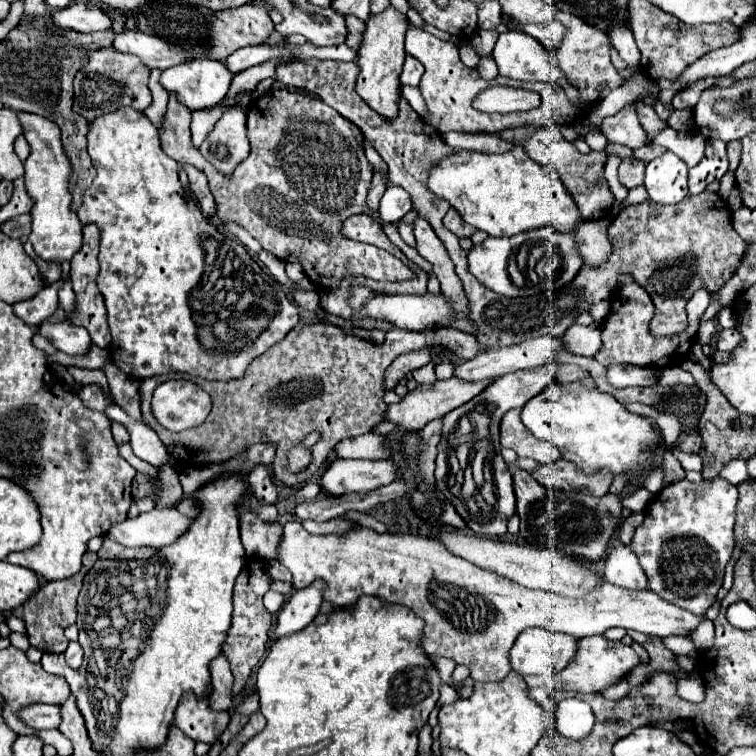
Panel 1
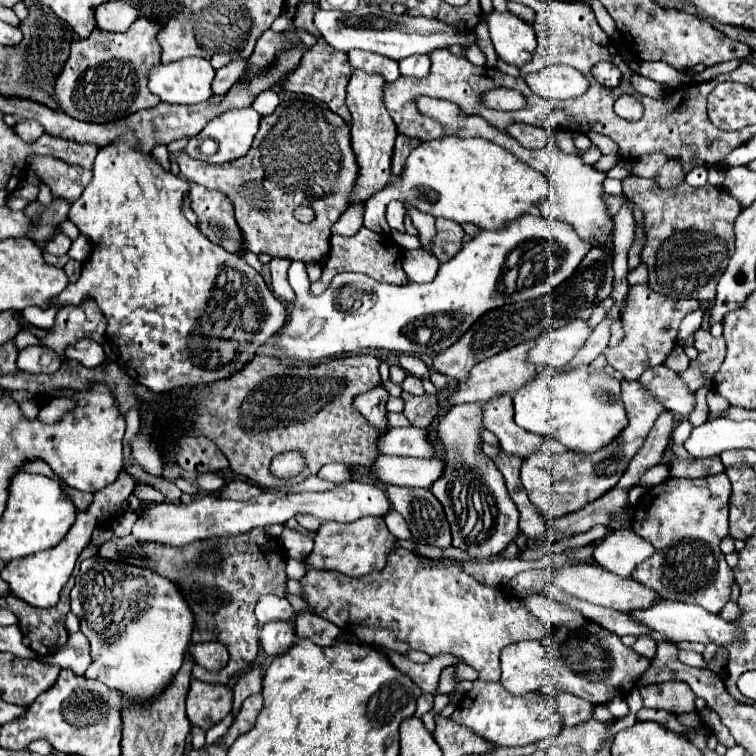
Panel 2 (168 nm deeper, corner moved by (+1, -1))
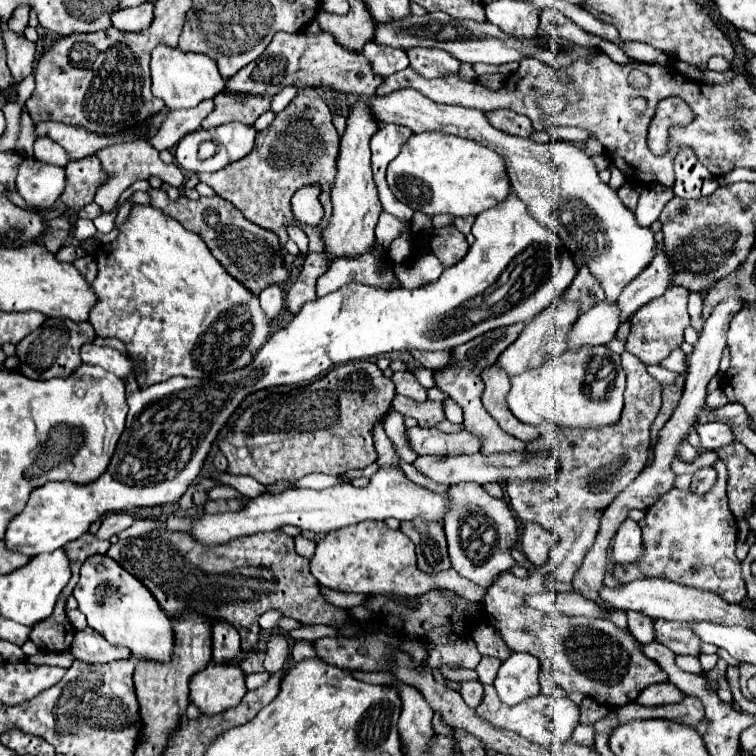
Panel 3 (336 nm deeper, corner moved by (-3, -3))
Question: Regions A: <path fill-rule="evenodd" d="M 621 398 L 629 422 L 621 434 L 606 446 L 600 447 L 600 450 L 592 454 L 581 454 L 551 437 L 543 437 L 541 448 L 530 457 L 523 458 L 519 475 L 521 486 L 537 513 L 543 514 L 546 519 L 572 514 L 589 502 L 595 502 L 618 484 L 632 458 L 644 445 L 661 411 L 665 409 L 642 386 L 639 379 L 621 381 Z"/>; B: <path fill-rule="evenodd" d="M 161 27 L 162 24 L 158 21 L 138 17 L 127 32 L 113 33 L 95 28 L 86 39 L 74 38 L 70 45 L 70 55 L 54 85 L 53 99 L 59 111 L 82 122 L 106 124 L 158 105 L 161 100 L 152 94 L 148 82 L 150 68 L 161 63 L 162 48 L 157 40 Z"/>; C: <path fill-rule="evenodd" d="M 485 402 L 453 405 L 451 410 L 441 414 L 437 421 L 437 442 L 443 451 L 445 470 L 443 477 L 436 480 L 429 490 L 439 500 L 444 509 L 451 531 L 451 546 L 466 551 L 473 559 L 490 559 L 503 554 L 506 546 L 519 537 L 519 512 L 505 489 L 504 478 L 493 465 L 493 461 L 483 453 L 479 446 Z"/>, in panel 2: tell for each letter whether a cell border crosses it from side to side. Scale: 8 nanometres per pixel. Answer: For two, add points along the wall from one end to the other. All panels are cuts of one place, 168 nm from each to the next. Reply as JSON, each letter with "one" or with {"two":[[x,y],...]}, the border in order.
{"A":"one","B":"one","C":"one"}

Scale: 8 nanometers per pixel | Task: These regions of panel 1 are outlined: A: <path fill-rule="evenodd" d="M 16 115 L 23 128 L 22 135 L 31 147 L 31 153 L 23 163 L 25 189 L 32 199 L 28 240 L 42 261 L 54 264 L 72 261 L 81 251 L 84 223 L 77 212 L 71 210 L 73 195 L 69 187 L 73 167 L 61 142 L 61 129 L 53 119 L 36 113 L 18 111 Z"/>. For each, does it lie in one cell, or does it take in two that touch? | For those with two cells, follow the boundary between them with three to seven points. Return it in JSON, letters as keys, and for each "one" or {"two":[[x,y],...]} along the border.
{"A":"one"}

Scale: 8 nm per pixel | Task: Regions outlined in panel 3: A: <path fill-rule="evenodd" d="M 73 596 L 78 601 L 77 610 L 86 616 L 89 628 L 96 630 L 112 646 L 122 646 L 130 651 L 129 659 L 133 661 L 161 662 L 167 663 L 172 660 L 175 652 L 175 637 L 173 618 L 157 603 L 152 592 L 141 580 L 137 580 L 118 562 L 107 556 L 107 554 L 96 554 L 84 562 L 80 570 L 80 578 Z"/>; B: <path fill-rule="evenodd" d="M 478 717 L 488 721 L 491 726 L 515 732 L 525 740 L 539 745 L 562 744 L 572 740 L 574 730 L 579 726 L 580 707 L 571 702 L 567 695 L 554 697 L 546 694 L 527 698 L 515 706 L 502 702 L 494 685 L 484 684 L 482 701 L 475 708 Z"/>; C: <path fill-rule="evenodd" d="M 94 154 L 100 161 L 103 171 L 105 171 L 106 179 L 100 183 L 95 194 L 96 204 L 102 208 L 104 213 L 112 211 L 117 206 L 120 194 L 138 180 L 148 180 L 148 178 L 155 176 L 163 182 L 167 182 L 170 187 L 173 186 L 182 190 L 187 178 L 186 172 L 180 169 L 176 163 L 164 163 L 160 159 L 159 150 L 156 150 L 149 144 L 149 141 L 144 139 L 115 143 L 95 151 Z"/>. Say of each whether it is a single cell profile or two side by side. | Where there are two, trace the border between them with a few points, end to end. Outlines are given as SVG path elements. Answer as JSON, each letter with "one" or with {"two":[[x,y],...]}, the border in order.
{"A":"one","B":"one","C":"one"}

